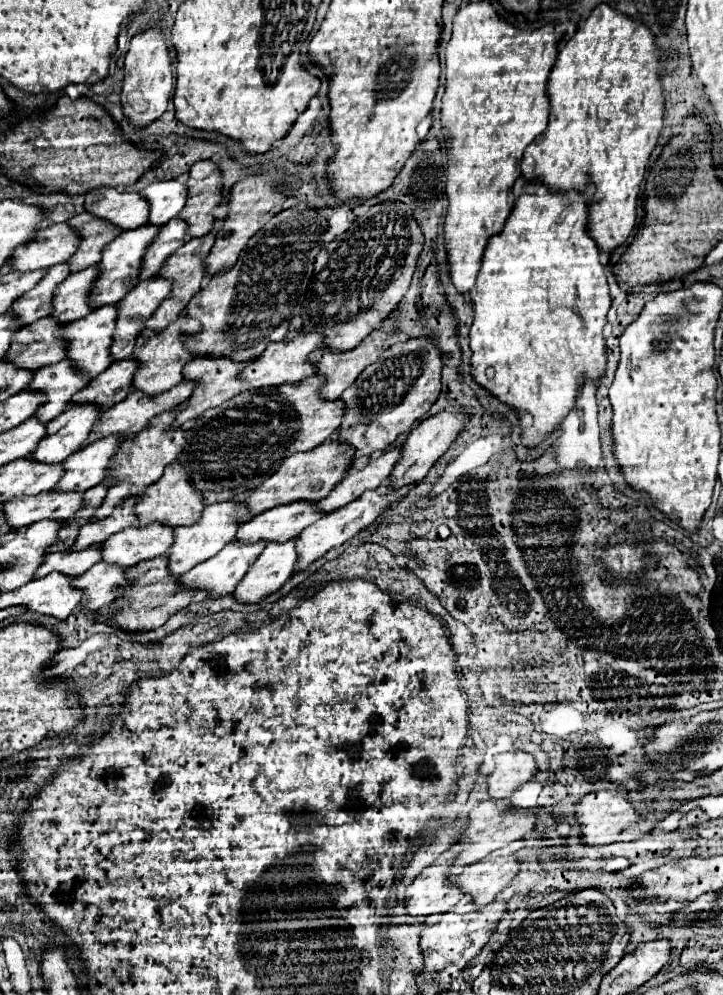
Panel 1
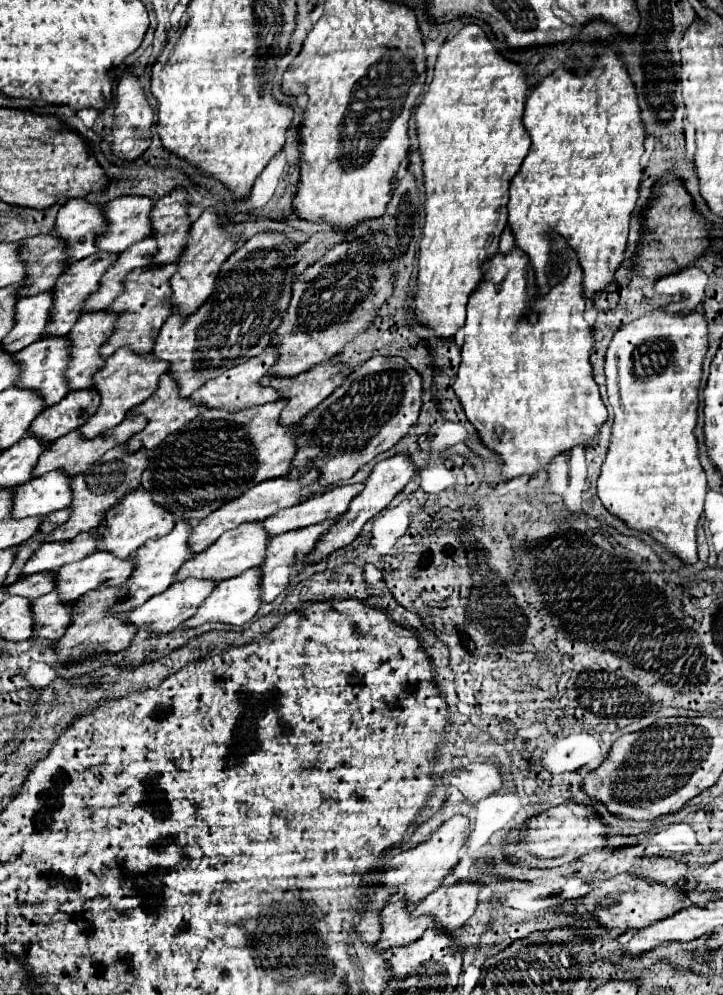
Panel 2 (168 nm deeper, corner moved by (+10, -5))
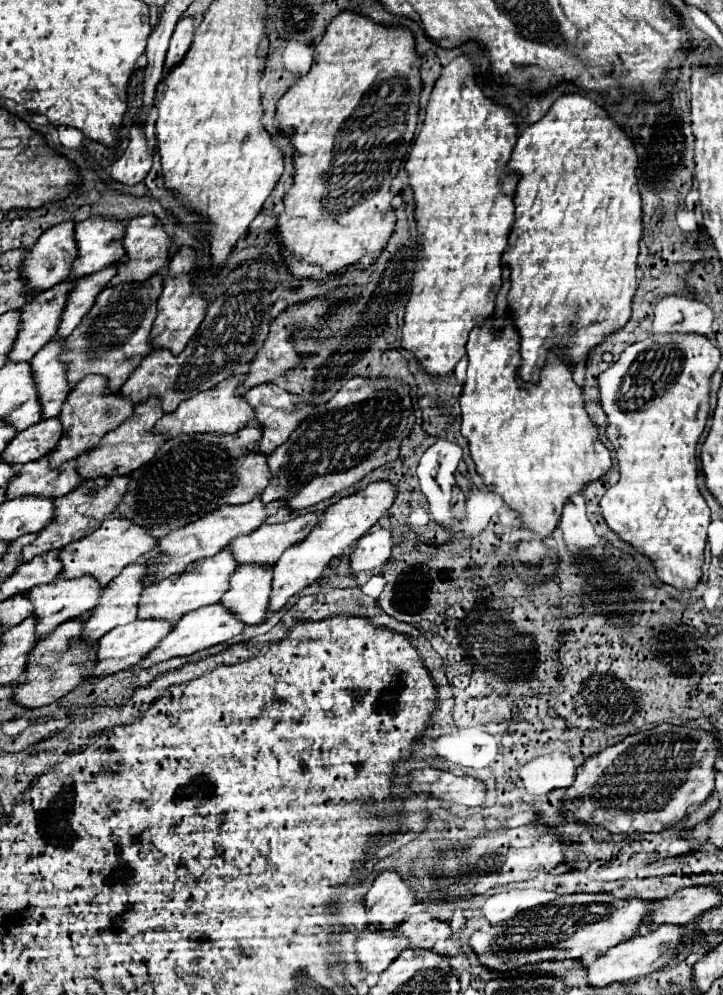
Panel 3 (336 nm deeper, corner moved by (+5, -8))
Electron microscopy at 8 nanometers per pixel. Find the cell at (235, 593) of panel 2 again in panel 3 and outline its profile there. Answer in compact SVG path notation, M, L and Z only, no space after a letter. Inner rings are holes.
M215 603L215 605L207 605L207 607L201 607L201 609L195 609L193 613L187 613L181 621L177 621L171 629L171 633L161 639L161 645L157 645L157 649L151 649L143 661L137 663L137 667L141 669L149 669L161 661L167 661L171 657L187 657L187 655L193 655L197 651L203 651L203 649L209 649L213 645L219 645L219 643L227 643L231 641L235 635L239 635L241 631L245 629L245 625L233 615L229 613L223 605Z

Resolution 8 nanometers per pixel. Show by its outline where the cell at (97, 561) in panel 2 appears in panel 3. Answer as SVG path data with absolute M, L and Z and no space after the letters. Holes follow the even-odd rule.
M81 577L81 579L71 579L71 581L55 579L49 585L33 587L27 593L27 597L31 599L31 605L33 605L31 613L33 617L37 617L37 639L47 637L57 625L65 621L85 617L97 605L97 599L101 597L101 593L103 593L103 587L97 581L93 581L93 577Z

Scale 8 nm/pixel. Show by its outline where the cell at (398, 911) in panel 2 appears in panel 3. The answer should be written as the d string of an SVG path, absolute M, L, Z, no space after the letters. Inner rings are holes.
M369 931L355 943L357 963L367 973L381 973L407 947L409 939L397 937L391 931Z

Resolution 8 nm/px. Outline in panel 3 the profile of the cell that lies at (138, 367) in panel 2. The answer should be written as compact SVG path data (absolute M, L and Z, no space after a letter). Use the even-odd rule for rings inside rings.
M89 375L83 377L77 387L69 393L65 405L61 407L61 423L63 423L63 437L57 443L57 447L53 447L47 457L49 463L53 465L53 469L57 469L61 463L71 461L75 457L79 457L81 453L87 453L89 449L93 449L105 433L109 433L111 429L119 427L129 415L133 413L133 403L115 393L115 395L107 395L105 389L105 377L101 375Z

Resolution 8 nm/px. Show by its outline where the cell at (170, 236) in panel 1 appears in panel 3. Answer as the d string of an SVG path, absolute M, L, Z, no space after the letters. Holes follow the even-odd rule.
M109 265L97 273L77 279L77 285L73 285L73 293L69 293L69 301L65 303L65 313L61 313L61 329L57 329L57 337L71 335L71 331L81 323L83 315L93 307L95 297L111 281L115 271L117 269Z

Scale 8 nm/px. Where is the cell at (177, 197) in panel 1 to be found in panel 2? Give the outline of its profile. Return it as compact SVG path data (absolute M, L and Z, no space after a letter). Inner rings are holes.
M120 196L104 206L108 230L98 236L98 250L122 252L128 246L148 238L152 234L152 212L154 200L148 196Z

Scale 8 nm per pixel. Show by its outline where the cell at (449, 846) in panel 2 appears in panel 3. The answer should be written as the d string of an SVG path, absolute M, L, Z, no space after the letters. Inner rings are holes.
M383 871L373 881L363 899L369 915L369 929L385 931L403 921L407 911L417 905L409 881L403 881L395 871Z

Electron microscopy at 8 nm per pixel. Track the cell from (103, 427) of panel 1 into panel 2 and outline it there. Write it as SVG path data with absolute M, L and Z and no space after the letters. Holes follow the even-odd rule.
M126 416L118 426L114 426L112 430L108 430L108 432L96 436L96 438L84 438L84 436L80 434L80 430L76 428L76 430L68 432L66 436L58 438L56 442L52 442L52 446L48 448L48 452L44 452L44 454L40 456L40 460L38 460L36 468L34 468L34 476L42 476L42 474L52 472L52 470L58 470L58 468L64 468L70 476L80 474L80 472L86 472L86 470L88 470L94 462L98 462L110 448L114 448L116 444L126 442L132 434L140 432L142 428L144 428L144 418L136 418L136 416Z

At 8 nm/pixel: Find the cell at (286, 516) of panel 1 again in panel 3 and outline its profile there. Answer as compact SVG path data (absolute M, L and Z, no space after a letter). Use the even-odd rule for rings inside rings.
M223 549L221 553L217 553L209 559L195 561L183 573L169 575L167 579L149 585L149 589L145 589L145 593L141 593L141 603L139 603L137 617L139 619L179 621L189 611L195 611L199 607L217 603L221 599L221 593L225 593L225 589L229 587L229 577L235 571L235 567L237 567L237 563L227 549Z

